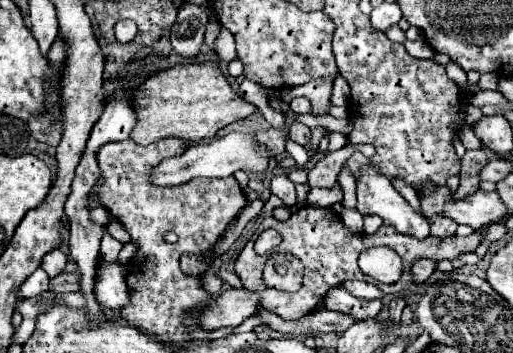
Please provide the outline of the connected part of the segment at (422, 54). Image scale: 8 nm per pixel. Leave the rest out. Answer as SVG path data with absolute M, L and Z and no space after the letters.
M406 40L403 43L406 51L412 56L420 59L432 59L435 51L429 47L425 40L410 41Z

